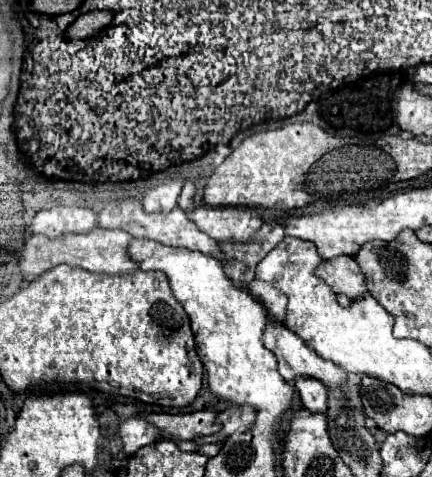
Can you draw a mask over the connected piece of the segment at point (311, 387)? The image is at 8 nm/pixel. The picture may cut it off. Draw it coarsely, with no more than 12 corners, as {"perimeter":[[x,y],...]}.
{"perimeter":[[308,376],[296,378],[304,408],[324,412],[328,390]]}

